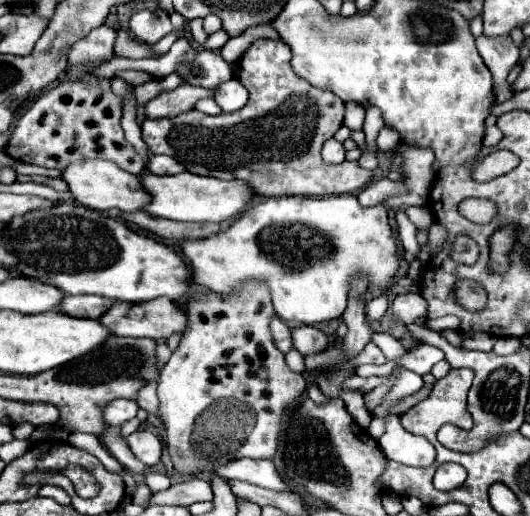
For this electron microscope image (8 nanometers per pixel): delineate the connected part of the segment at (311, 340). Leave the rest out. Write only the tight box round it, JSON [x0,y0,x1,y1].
[293,326,329,356]

